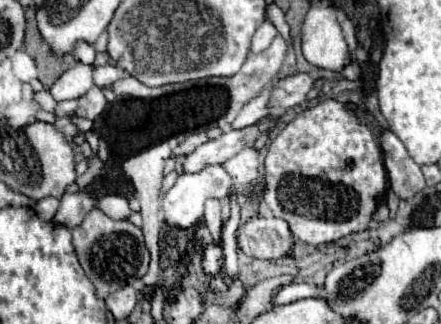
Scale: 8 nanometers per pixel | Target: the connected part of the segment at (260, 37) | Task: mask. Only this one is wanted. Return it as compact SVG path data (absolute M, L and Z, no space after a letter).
M266 20L266 22L256 30L256 34L254 34L254 38L252 38L252 52L258 54L258 52L266 50L276 36L278 36L276 26L274 26L270 20Z

